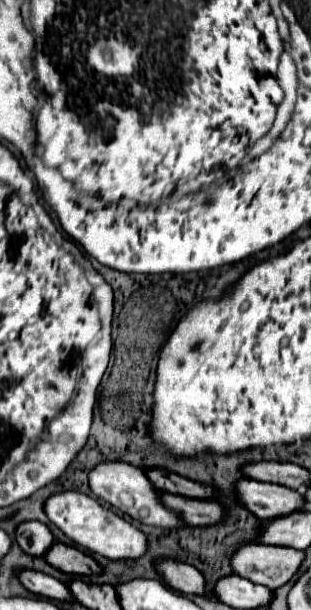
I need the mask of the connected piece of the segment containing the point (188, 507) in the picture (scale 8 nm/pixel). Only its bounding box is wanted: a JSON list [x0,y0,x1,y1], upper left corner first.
[158,491,222,525]

